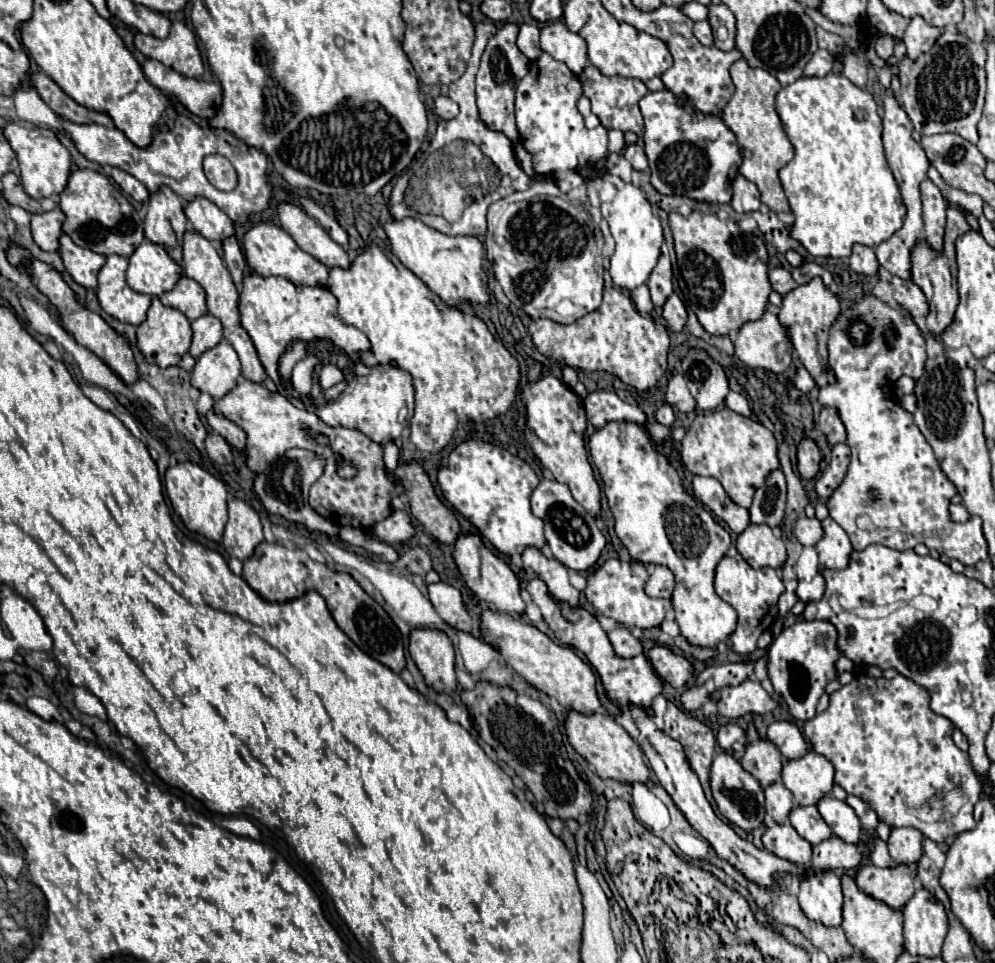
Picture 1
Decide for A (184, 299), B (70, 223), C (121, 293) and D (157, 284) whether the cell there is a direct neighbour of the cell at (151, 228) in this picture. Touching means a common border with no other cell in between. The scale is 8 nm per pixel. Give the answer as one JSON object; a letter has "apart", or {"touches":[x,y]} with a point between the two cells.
{"A":"apart","B":{"touches":[143,228]},"C":"apart","D":{"touches":[156,243]}}

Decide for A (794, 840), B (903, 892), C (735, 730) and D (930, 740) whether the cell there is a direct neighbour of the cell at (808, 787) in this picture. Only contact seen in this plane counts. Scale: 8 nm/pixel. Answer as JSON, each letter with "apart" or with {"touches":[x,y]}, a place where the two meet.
{"A":"apart","B":"apart","C":"apart","D":{"touches":[827,758]}}

